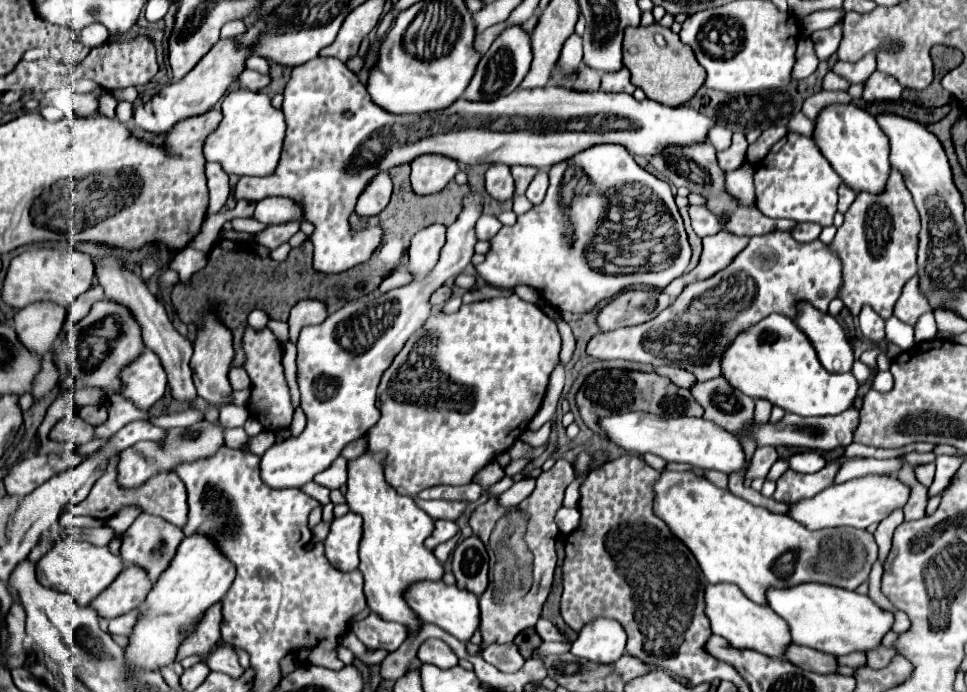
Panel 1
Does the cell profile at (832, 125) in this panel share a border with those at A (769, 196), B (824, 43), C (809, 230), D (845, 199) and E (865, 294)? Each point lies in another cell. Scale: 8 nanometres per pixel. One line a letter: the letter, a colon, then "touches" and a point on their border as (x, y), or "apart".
A: touches (827, 160)
B: apart
C: apart
D: touches (849, 187)
E: touches (878, 194)

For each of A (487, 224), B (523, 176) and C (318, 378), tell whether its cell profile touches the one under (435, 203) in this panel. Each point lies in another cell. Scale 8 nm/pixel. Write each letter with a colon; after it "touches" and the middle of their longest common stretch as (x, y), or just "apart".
A: apart
B: apart
C: touches (461, 210)

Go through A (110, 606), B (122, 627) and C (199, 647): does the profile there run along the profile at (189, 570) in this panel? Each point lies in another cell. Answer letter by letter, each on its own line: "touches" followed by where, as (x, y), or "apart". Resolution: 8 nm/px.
A: touches (147, 595)
B: touches (137, 622)
C: touches (203, 616)

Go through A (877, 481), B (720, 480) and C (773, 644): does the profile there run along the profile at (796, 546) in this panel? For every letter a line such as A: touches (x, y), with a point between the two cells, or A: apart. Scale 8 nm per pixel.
A: touches (823, 527)
B: touches (715, 484)
C: touches (741, 591)

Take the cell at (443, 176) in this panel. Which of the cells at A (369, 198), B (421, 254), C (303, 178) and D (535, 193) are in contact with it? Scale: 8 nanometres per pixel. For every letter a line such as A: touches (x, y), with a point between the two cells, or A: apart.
A: apart
B: apart
C: touches (436, 154)
D: apart

